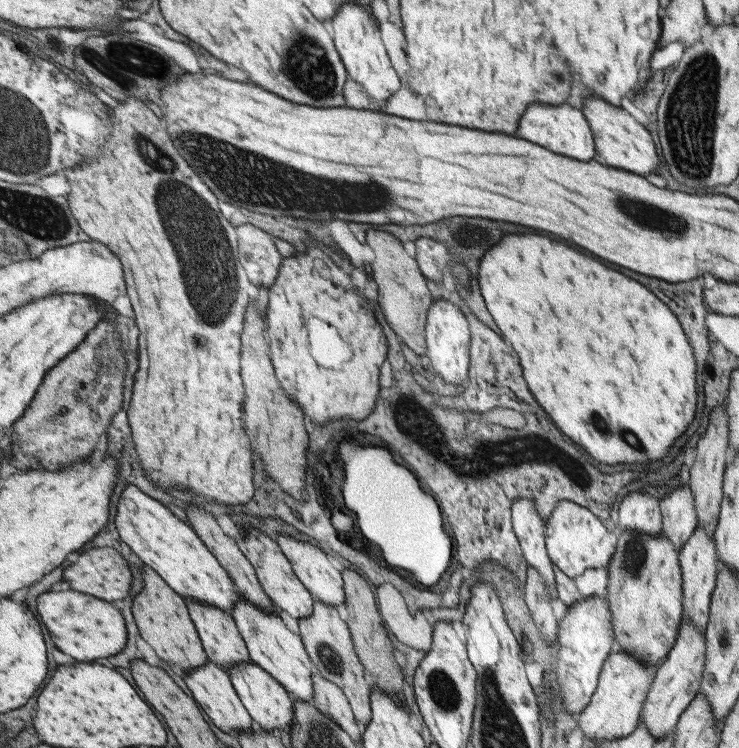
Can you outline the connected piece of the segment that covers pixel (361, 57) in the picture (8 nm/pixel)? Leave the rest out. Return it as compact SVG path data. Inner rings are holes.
M343 3L338 8L337 14L331 19L331 26L333 46L341 62L346 66L346 71L350 74L351 80L361 84L365 94L369 95L378 104L378 107L382 107L382 102L386 98L399 91L401 82L389 64L389 58L387 58L385 48L381 44L379 28L375 24L373 15L363 5Z

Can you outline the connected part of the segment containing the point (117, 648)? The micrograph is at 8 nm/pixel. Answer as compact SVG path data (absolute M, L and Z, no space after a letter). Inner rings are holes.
M75 590L49 592L39 598L39 614L59 650L77 658L79 662L109 658L123 652L127 646L127 626L123 614L111 602L99 600L95 596L87 596Z

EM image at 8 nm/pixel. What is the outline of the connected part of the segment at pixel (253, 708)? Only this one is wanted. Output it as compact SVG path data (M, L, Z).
M237 663L226 668L230 681L241 704L247 707L247 712L253 723L266 731L284 730L289 732L294 720L293 697L289 695L282 684L275 680L265 669L253 663Z

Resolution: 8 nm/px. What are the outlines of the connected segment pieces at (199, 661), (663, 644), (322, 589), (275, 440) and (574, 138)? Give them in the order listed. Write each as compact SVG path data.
M150 566L143 567L143 579L145 582L143 592L137 596L135 606L133 606L137 624L141 628L141 636L151 642L151 646L157 650L157 654L163 660L177 665L185 674L202 667L207 661L203 651L203 641L190 615L190 609L184 596L171 588L171 585L167 584Z
M633 530L621 531L617 547L606 566L604 596L612 612L614 641L621 647L620 652L629 653L640 661L657 665L674 647L683 621L683 583L679 563L679 549L676 549L667 538L643 535Z
M277 535L279 548L286 555L292 572L313 597L315 602L333 605L345 621L345 589L341 588L341 576L325 558L325 554L313 544Z
M247 305L247 332L243 332L243 384L247 384L247 428L252 432L252 447L263 460L269 476L295 500L303 500L305 490L305 448L307 432L303 428L300 404L285 396L285 391L275 380L271 360L267 356L267 342L263 336L265 322L255 306Z
M533 103L526 105L523 120L519 120L519 132L515 132L515 136L523 136L523 140L531 140L533 144L543 144L543 148L551 148L551 152L559 152L563 156L587 162L595 156L589 128L590 125L587 124L582 111L568 104L553 106Z

